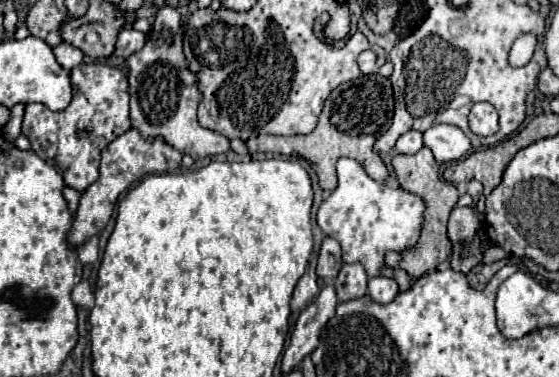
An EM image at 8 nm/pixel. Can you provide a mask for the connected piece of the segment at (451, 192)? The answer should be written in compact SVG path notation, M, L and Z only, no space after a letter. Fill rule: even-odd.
M423 147L419 149L417 153L413 155L395 155L393 157L393 169L397 173L397 179L401 183L401 187L409 193L415 193L419 197L425 199L427 203L427 211L425 211L425 225L421 229L421 239L417 243L417 247L405 251L401 257L401 269L405 269L411 277L419 279L423 277L425 273L429 271L435 271L439 263L447 261L453 253L453 245L447 237L447 219L449 219L449 213L453 211L453 207L457 205L457 199L459 199L459 191L453 183L445 181L439 177L439 165L431 153L429 147Z

